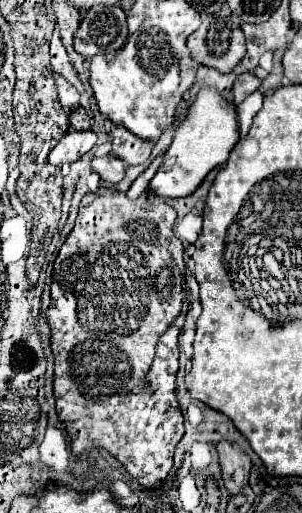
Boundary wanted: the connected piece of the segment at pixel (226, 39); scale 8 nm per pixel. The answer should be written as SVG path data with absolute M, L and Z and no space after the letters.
M204 16L200 28L188 36L190 56L208 68L230 72L246 54L240 18L230 16Z

